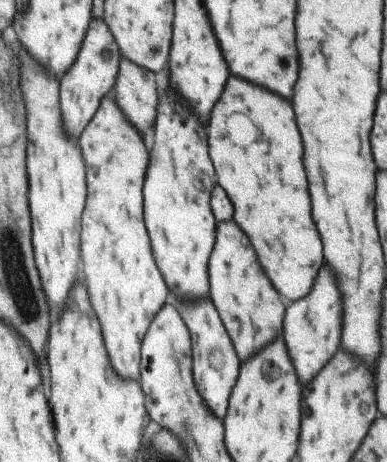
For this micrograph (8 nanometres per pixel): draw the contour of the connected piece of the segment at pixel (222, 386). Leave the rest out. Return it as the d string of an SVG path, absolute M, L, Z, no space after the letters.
M179 299L170 300L175 306L177 313L181 316L184 324L187 326L190 335L191 349L191 369L193 373L193 383L197 393L203 399L205 409L209 409L209 413L213 413L217 419L223 419L227 407L227 397L231 387L235 385L235 377L239 371L239 363L237 357L233 353L233 343L229 337L221 317L217 313L211 299L193 299L193 301L179 301Z

